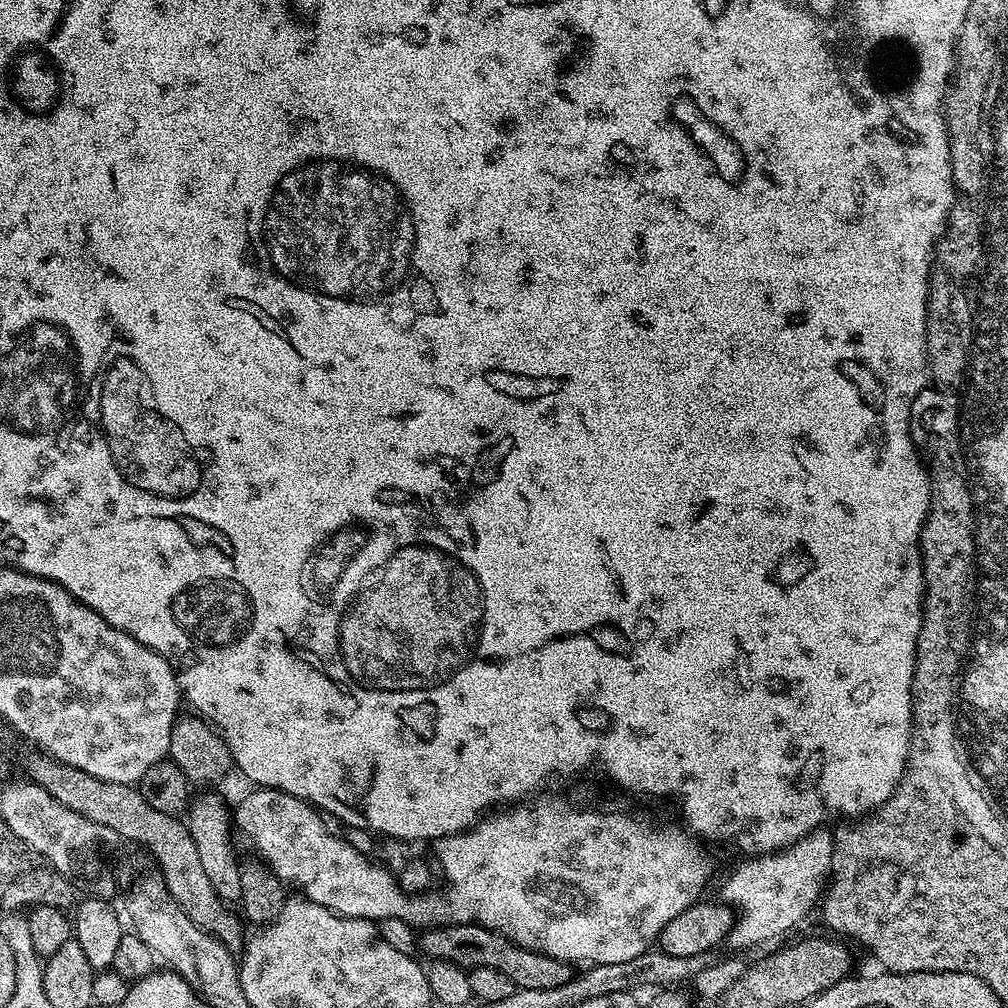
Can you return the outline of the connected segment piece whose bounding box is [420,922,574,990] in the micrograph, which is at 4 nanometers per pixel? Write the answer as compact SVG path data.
M449 923L447 926L432 926L420 940L420 948L432 960L445 960L447 964L456 964L459 968L473 970L486 967L500 971L510 978L517 989L537 988L538 990L554 990L565 988L573 983L574 976L567 963L553 956L545 956L530 948L522 948L507 936L484 927L483 924Z

